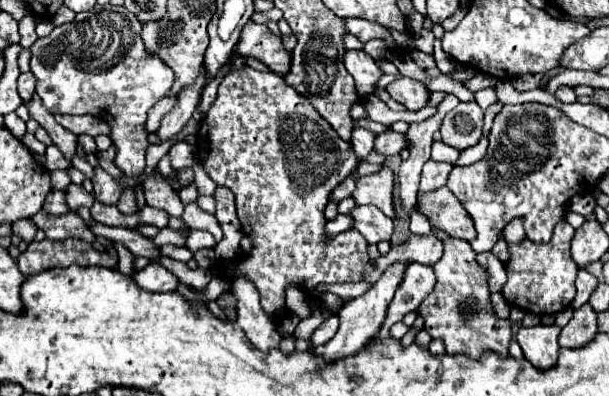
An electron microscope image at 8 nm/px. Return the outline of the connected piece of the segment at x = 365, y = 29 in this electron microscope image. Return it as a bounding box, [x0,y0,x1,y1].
[344,19,390,43]

